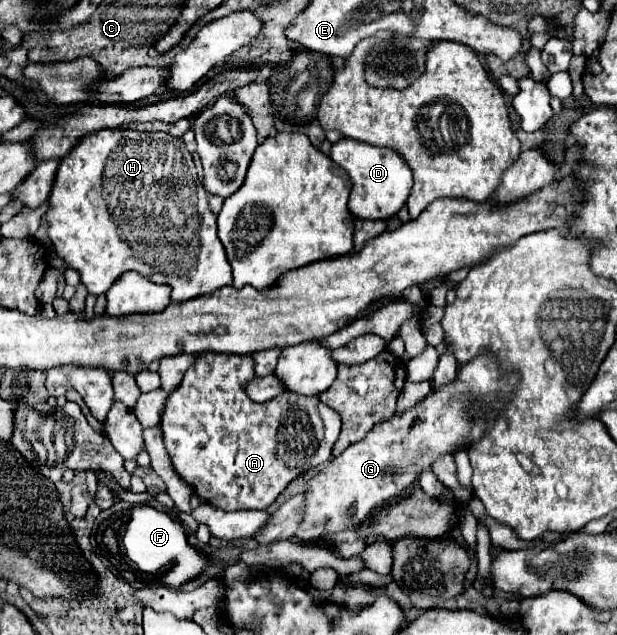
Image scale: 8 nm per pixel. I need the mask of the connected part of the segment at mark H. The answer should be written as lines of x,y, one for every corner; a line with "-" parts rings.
100,129
82,137
80,145
62,157
48,203
50,209
44,219
50,225
48,235
54,249
68,267
80,273
90,295
104,295
126,271
138,271
154,283
172,287
170,299
174,303
232,285
232,269
216,235
216,215
210,211
208,193
196,175
192,155
178,137
132,129

